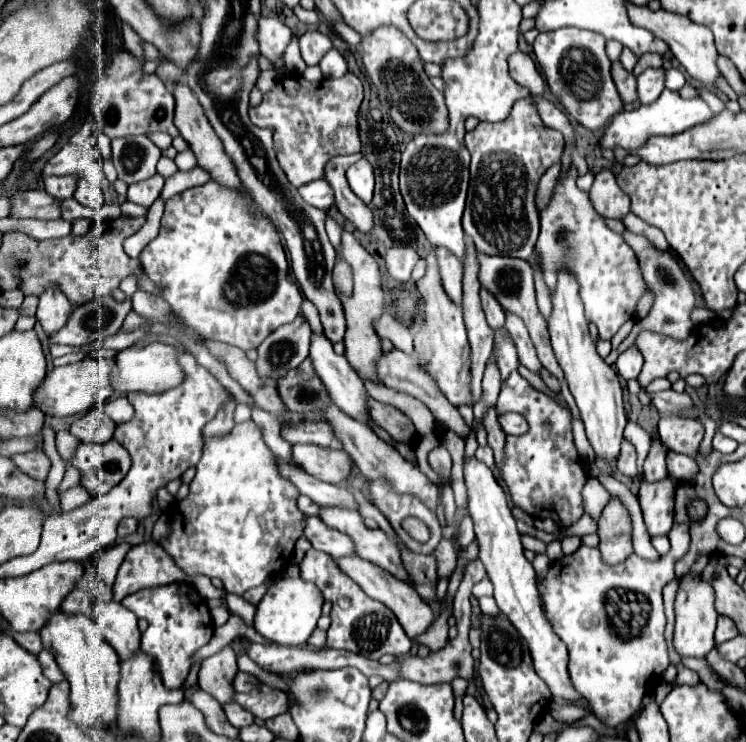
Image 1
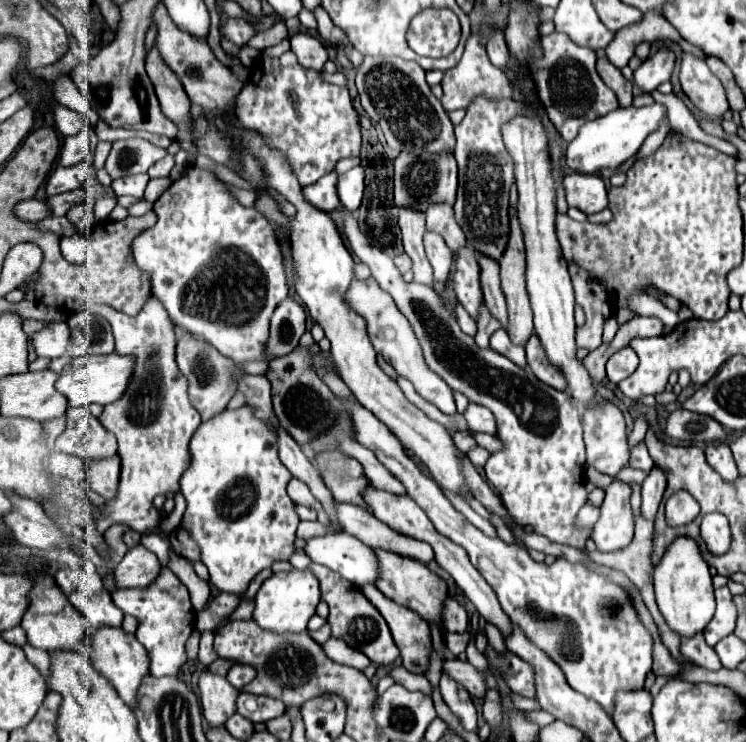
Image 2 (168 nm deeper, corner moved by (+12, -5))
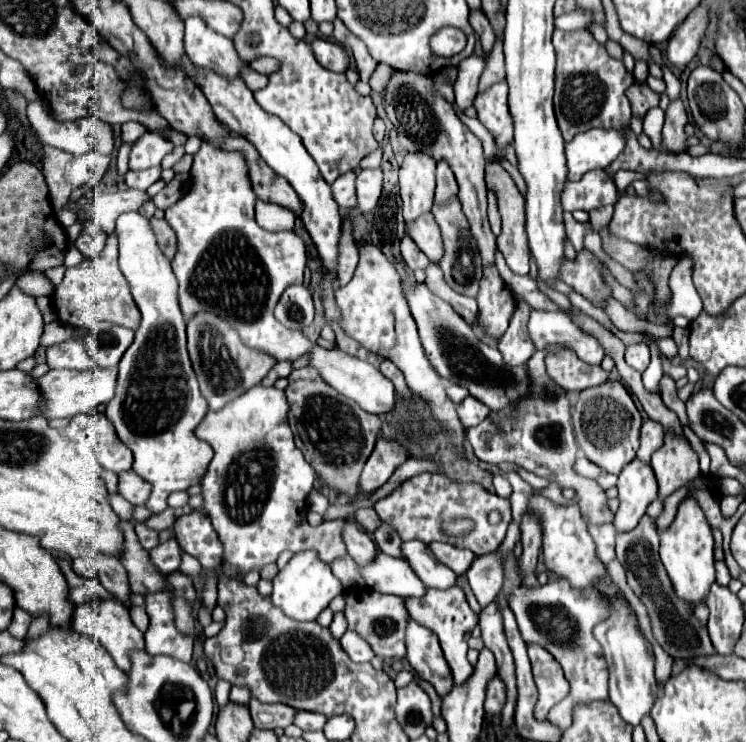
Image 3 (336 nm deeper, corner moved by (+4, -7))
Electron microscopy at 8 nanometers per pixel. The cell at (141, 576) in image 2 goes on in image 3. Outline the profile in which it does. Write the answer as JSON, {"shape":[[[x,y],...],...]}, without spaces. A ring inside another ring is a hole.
{"shape":[[[168,540],[164,544],[158,544],[156,548],[152,548],[150,552],[150,560],[152,564],[164,574],[168,576],[170,572],[176,572],[180,566],[180,546],[176,540]]]}

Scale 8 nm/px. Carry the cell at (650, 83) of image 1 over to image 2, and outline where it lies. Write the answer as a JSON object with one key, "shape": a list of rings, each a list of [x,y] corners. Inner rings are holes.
{"shape":[[[660,48],[654,56],[650,56],[636,72],[636,84],[644,90],[650,92],[658,88],[662,82],[668,82],[676,66],[676,56],[670,48]]]}

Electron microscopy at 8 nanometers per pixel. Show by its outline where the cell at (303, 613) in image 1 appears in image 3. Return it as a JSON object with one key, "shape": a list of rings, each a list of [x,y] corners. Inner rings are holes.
{"shape":[[[300,552],[294,554],[290,558],[290,562],[276,574],[274,578],[274,590],[270,594],[272,604],[276,608],[280,608],[288,618],[292,620],[316,620],[318,614],[328,608],[328,604],[332,602],[332,598],[336,598],[342,592],[342,584],[340,580],[332,574],[330,566],[320,562],[316,558],[316,554],[308,552]]]}

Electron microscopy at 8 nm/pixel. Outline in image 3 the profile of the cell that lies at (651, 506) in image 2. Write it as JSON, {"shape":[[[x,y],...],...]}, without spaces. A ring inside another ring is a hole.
{"shape":[[[668,434],[664,446],[652,456],[652,470],[658,480],[658,498],[664,500],[692,480],[700,472],[700,466],[690,442]]]}

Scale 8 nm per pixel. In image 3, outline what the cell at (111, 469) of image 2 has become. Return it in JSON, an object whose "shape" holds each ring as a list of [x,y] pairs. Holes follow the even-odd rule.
{"shape":[[[126,470],[118,474],[118,494],[132,506],[144,506],[150,494],[150,486],[134,470]]]}

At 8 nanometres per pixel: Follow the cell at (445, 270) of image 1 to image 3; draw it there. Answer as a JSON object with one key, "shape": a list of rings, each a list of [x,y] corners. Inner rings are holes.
{"shape":[[[432,214],[420,216],[412,224],[412,240],[418,244],[418,248],[432,260],[440,262],[444,256],[444,244],[442,244],[442,234],[440,228],[436,226],[436,220]]]}

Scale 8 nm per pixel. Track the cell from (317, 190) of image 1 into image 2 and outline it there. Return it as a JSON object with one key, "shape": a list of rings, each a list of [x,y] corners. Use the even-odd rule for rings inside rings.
{"shape":[[[330,172],[328,176],[320,178],[316,184],[304,186],[306,200],[324,212],[332,212],[334,208],[340,206],[340,198],[336,192],[336,180],[338,180],[338,174]]]}

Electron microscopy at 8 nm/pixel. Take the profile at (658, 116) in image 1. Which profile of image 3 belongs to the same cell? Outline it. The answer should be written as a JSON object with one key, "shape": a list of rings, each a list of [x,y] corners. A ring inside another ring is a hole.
{"shape":[[[632,116],[628,122],[624,122],[624,126],[618,128],[592,128],[578,134],[566,144],[568,180],[580,180],[594,168],[606,170],[624,150],[628,134],[640,136],[644,132],[642,122],[642,116]]]}

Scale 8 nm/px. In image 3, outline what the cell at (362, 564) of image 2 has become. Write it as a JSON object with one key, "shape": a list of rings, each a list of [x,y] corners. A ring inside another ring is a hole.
{"shape":[[[380,550],[372,562],[358,564],[358,570],[364,584],[382,594],[394,594],[402,598],[424,594],[424,584],[420,578],[416,578],[416,574],[412,574],[410,566],[402,558],[388,556]]]}

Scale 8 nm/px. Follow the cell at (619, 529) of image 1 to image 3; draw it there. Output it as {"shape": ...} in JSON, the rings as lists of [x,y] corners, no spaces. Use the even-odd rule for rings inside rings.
{"shape":[[[632,460],[618,476],[620,508],[614,516],[616,532],[630,532],[646,514],[648,504],[656,498],[656,478],[650,466]]]}

